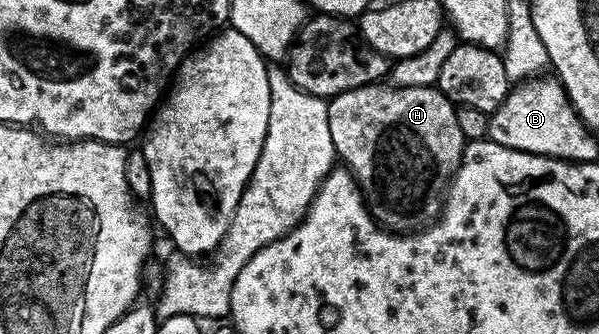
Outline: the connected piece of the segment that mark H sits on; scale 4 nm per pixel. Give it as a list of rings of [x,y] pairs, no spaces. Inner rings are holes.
[[[379,81],[335,95],[326,108],[335,156],[357,181],[375,223],[391,233],[413,233],[435,222],[442,214],[443,196],[468,142],[460,131],[456,104],[437,86],[396,87]]]

